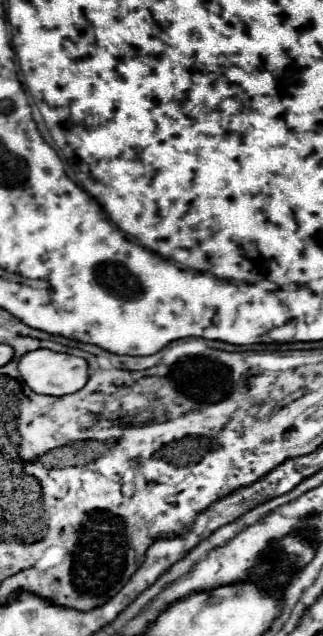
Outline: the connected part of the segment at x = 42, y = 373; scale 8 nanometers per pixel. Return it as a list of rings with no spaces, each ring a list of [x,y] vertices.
[[[34,350],[24,354],[18,370],[22,380],[34,392],[50,396],[74,394],[86,386],[90,376],[84,358],[52,350]]]

